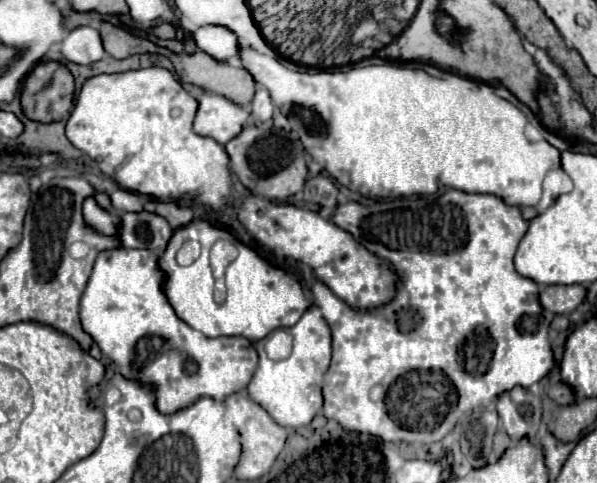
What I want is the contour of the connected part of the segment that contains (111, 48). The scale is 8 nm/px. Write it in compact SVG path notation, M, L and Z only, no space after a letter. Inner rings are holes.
M99 22L99 32L103 38L103 48L113 58L129 58L133 54L147 52L147 40L139 38L111 22Z

